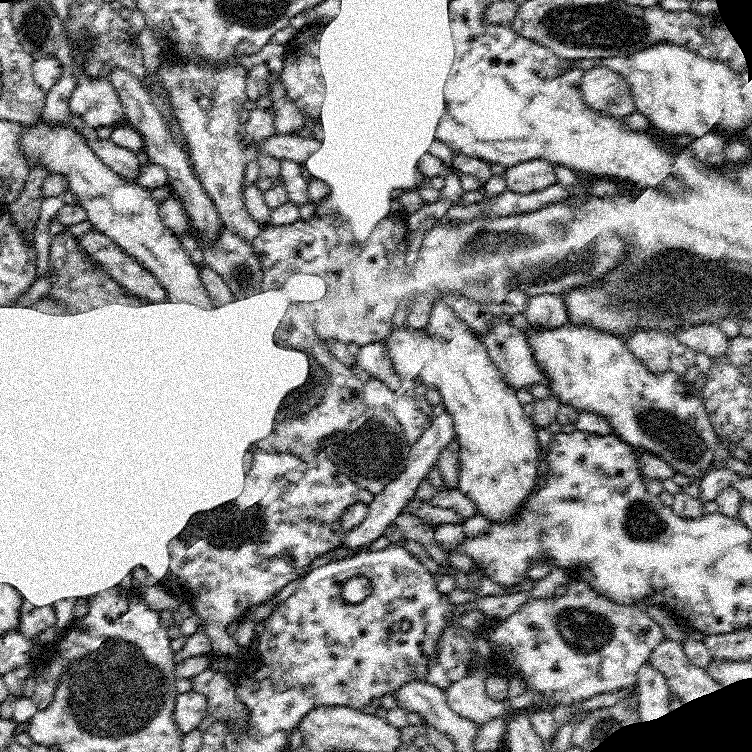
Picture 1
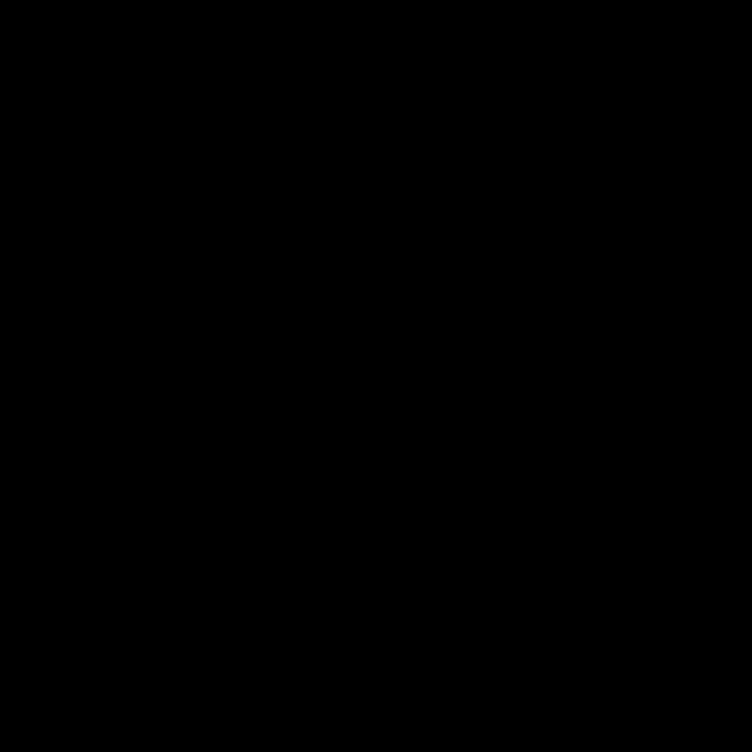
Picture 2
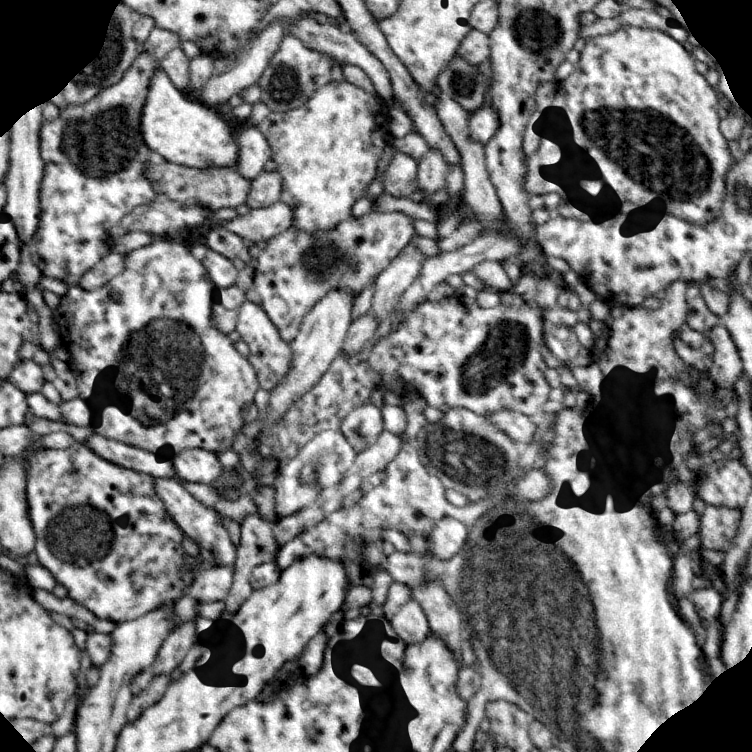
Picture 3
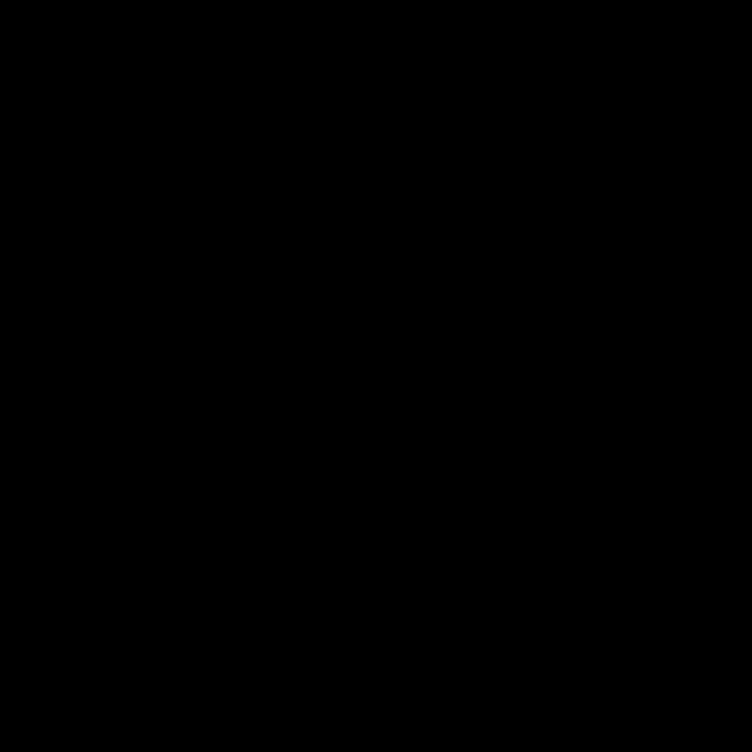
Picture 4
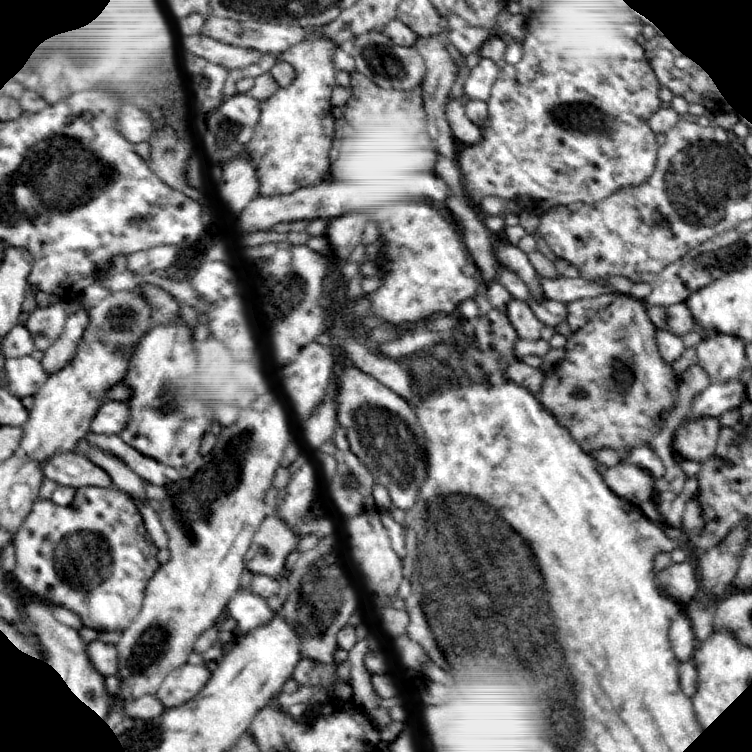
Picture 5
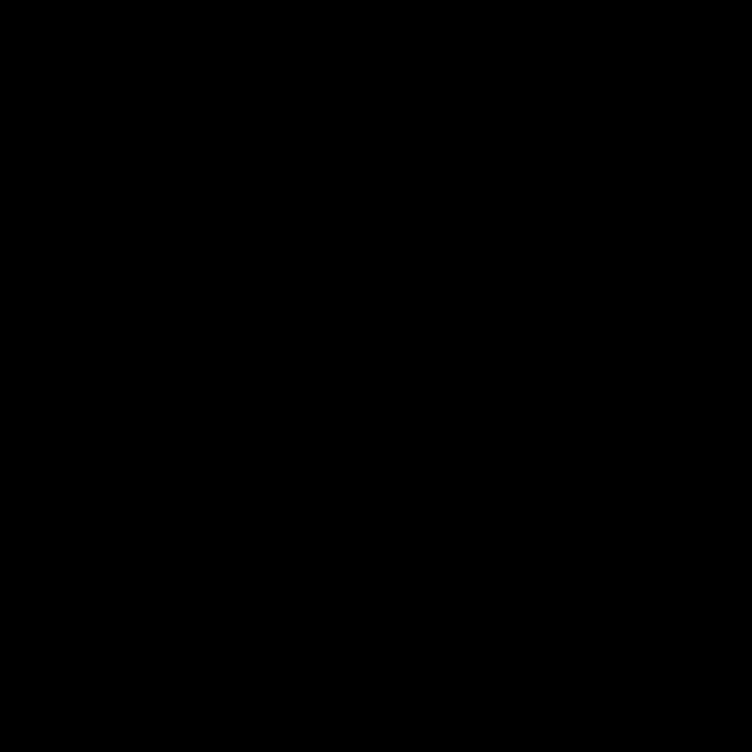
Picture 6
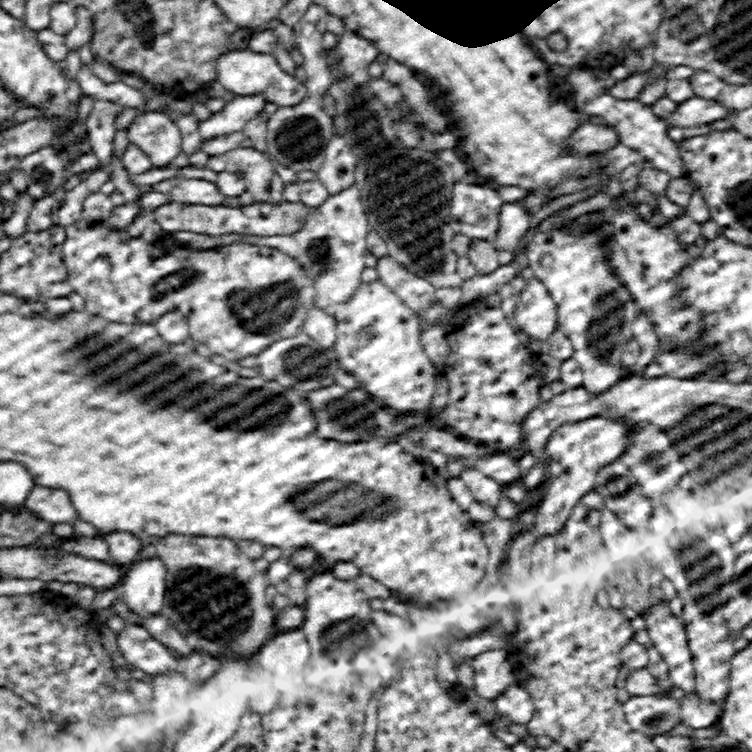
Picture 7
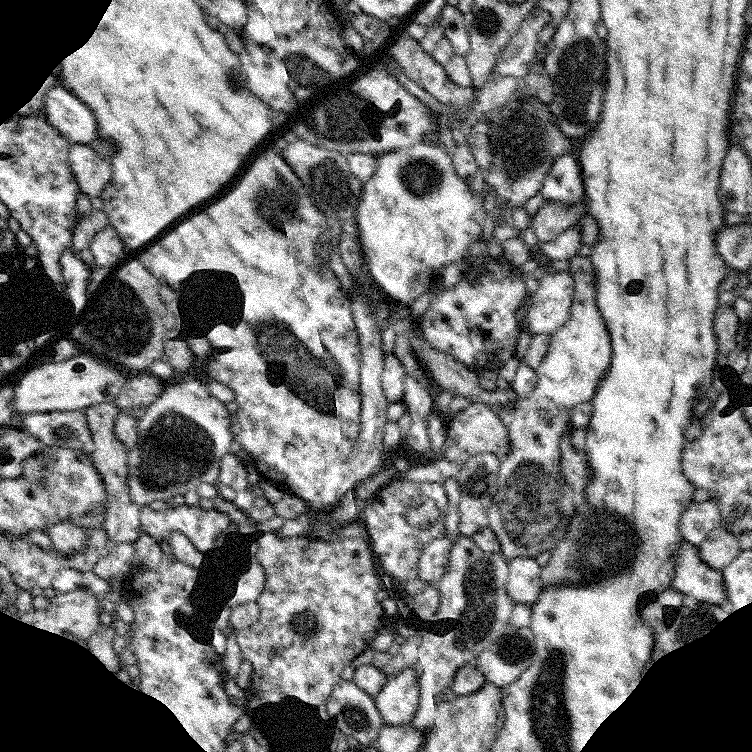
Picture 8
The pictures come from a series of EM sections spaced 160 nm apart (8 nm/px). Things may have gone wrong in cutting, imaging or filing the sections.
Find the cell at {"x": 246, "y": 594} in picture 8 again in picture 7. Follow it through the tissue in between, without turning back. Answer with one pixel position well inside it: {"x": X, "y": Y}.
{"x": 493, "y": 674}

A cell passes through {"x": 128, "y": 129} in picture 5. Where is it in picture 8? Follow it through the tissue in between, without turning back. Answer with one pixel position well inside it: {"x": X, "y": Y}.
{"x": 702, "y": 518}

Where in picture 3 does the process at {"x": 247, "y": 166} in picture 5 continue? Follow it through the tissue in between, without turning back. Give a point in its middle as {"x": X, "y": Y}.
{"x": 265, "y": 189}

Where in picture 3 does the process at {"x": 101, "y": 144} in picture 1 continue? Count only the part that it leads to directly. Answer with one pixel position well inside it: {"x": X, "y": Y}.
{"x": 432, "y": 168}

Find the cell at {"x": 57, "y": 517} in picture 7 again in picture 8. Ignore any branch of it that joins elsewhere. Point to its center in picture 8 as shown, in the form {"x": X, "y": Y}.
{"x": 92, "y": 173}

